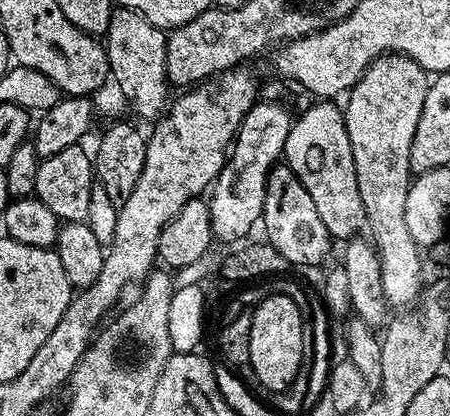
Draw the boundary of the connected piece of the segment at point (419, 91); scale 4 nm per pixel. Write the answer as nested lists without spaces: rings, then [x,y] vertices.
[[[379,54],[363,68],[358,79],[351,84],[345,96],[347,108],[345,104],[342,109],[349,142],[353,146],[357,184],[361,190],[362,202],[366,206],[369,232],[371,228],[372,234],[375,235],[374,251],[377,253],[381,270],[383,296],[391,306],[411,303],[414,305],[425,288],[423,260],[419,257],[421,249],[413,242],[413,238],[409,238],[409,229],[405,227],[405,198],[407,187],[413,179],[409,162],[409,146],[413,146],[413,130],[417,130],[417,118],[421,118],[421,110],[425,106],[428,83],[428,73],[424,72],[423,67],[410,56]]]

